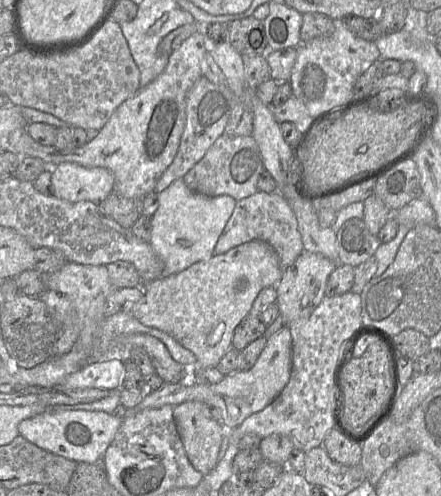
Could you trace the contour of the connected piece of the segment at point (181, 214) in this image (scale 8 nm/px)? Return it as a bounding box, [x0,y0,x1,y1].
[150,178,236,276]

